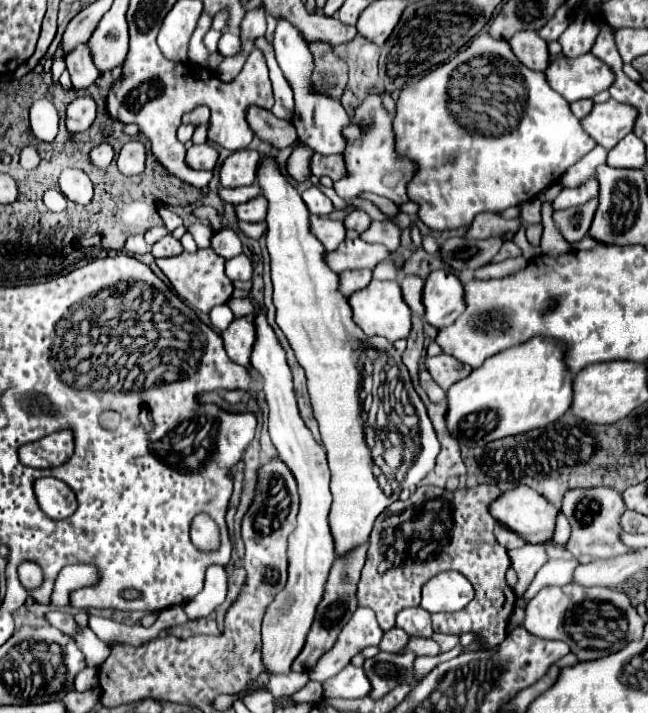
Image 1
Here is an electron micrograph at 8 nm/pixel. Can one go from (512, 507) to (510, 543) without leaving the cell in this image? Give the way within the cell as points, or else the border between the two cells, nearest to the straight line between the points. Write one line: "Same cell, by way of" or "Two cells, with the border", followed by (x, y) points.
Two cells, with the border (498, 524), (508, 527), (511, 531), (515, 531), (527, 543)

